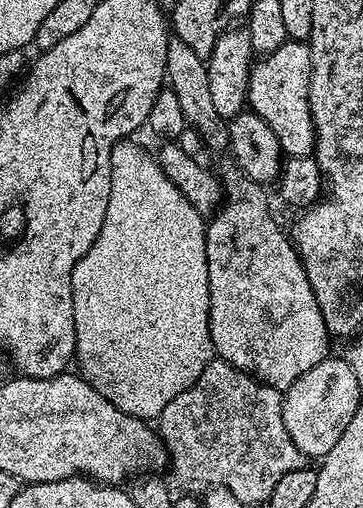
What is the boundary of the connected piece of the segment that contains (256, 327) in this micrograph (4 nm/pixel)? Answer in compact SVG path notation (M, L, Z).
M233 172L234 174L225 175L224 178L224 198L220 209L209 219L206 228L206 259L208 260L208 292L210 293L210 335L212 336L212 344L214 345L215 355L223 358L226 362L231 362L237 370L242 370L246 374L257 378L259 382L263 382L266 386L276 388L279 392L285 392L290 385L296 380L300 380L300 376L304 376L304 372L308 372L308 368L316 368L316 364L320 364L331 353L330 345L332 339L326 325L324 324L324 316L320 312L320 304L316 304L316 296L312 292L312 284L308 280L305 268L302 267L302 260L298 256L298 251L291 239L284 231L278 227L276 219L270 215L270 206L266 203L266 198L262 195L263 187L257 182L253 182L251 178L246 177L241 172Z

